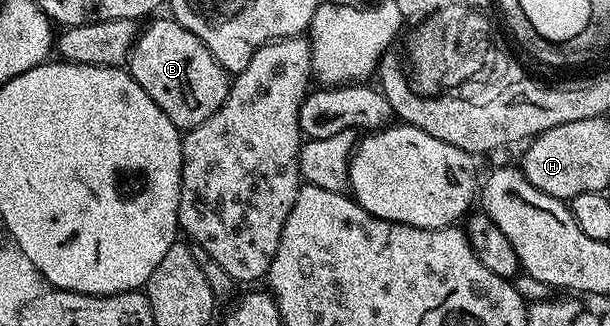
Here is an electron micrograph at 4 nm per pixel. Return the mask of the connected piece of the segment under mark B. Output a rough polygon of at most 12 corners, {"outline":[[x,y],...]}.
{"outline":[[174,17],[141,27],[128,73],[179,131],[232,78]]}

